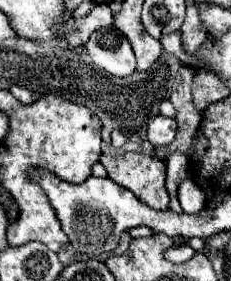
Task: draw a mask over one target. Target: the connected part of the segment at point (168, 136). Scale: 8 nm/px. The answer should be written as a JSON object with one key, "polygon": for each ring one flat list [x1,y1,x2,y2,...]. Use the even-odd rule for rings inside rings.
{"polygon":[[157,115,147,131,147,139,151,141,153,147,161,147,161,145,169,145,177,135,177,121,175,119,167,119,163,115]]}

